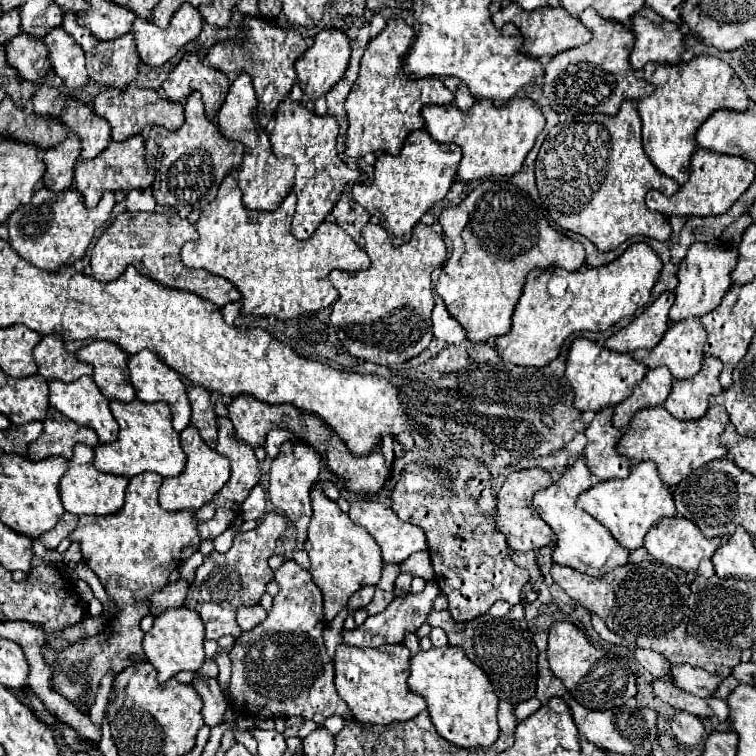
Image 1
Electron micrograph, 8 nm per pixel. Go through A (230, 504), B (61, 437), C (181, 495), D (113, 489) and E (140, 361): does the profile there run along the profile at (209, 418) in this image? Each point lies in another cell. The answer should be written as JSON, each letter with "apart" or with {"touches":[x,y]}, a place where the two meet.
{"A":{"touches":[217,432]},"B":"apart","C":{"touches":[200,436]},"D":"apart","E":{"touches":[189,403]}}

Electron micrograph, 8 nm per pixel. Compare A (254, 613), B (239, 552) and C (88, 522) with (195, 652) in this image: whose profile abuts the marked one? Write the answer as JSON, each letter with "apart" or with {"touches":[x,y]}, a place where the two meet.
{"A":"apart","B":{"touches":[200,618]},"C":{"touches":[142,647]}}

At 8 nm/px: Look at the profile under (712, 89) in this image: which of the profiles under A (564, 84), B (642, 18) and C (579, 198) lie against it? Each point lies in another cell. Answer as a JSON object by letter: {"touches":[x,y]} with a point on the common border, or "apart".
{"A":{"touches":[650,84]},"B":{"touches":[659,63]},"C":{"touches":[646,153]}}

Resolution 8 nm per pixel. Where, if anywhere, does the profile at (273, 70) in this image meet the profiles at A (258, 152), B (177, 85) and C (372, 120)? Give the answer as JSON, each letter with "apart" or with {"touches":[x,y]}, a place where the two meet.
{"A":{"touches":[255,97]},"B":{"touches":[214,68]},"C":"apart"}

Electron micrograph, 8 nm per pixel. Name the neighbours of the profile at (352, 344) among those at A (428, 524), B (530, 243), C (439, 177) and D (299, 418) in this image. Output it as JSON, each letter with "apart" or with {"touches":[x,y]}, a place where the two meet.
{"A":"apart","B":{"touches":[442,267]},"C":{"touches":[392,237]},"D":"apart"}

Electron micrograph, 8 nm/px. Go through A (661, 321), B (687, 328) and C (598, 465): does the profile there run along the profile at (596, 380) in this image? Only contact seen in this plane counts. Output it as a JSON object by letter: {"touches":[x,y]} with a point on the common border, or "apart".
{"A":{"touches":[617,351]},"B":{"touches":[639,361]},"C":{"touches":[604,407]}}

